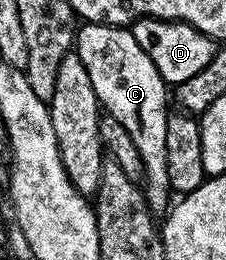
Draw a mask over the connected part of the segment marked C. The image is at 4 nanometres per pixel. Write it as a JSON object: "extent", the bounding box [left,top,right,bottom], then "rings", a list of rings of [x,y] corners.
{"extent":[77,24,172,211],"rings":[[[83,24],[77,30],[77,53],[81,64],[93,80],[93,92],[97,92],[99,105],[106,113],[121,120],[121,125],[133,136],[137,152],[141,152],[143,178],[147,204],[152,211],[166,211],[169,206],[167,194],[172,193],[169,174],[166,172],[165,132],[169,115],[167,108],[168,83],[157,72],[153,60],[145,56],[141,44],[137,44],[130,29],[121,26]]]}

